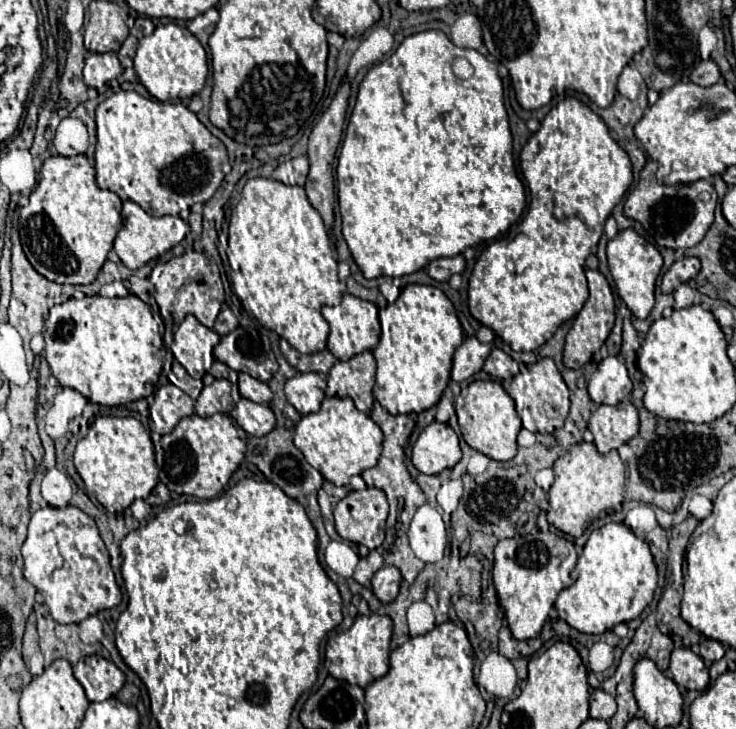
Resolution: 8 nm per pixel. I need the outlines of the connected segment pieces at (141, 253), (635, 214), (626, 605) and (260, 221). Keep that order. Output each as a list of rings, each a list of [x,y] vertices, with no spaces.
[[[123,202],[121,216],[123,216],[123,226],[121,226],[119,234],[115,236],[113,250],[117,252],[119,260],[131,270],[137,270],[137,268],[145,266],[149,260],[159,258],[163,252],[167,252],[169,248],[179,244],[185,238],[185,234],[189,232],[189,224],[185,220],[181,220],[179,216],[149,216],[135,202]]]
[[[649,160],[639,174],[639,184],[629,192],[625,200],[623,214],[627,218],[637,220],[657,246],[673,248],[673,250],[691,248],[697,242],[701,242],[701,238],[713,224],[717,192],[713,184],[709,184],[707,180],[697,180],[691,184],[673,184],[673,186],[659,184],[655,178],[655,170],[657,170],[657,164]]]
[[[605,524],[591,532],[583,548],[583,554],[579,556],[577,566],[571,572],[571,578],[575,578],[573,586],[561,590],[561,594],[555,600],[555,608],[559,612],[559,620],[567,622],[571,628],[585,634],[603,634],[621,622],[629,622],[637,618],[651,604],[657,588],[657,568],[647,542],[639,540],[623,524]]]
[[[271,178],[247,180],[229,222],[229,248],[227,258],[231,264],[231,284],[237,296],[265,328],[277,332],[301,354],[325,350],[329,324],[321,316],[325,304],[339,304],[343,290],[337,278],[337,260],[323,226],[319,212],[309,204],[307,194],[299,186],[285,186]]]

